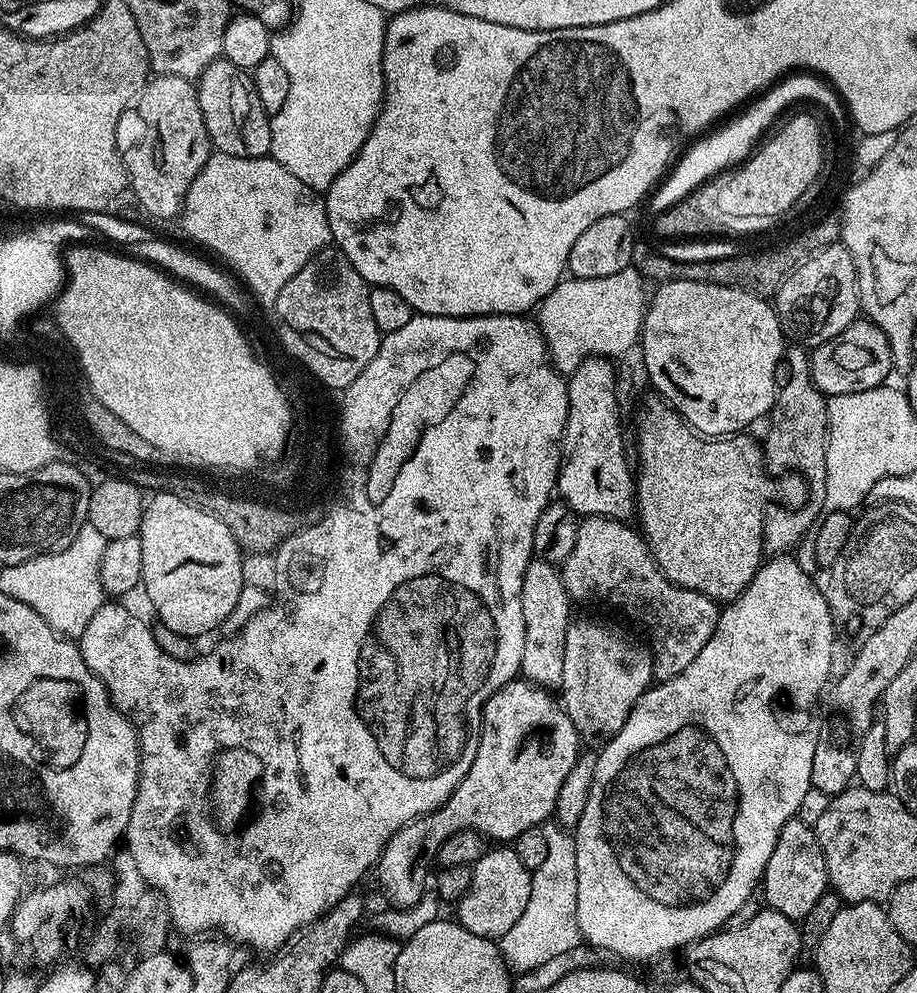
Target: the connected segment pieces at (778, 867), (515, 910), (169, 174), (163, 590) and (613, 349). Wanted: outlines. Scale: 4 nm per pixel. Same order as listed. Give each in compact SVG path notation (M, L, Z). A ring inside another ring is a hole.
M793 818L782 826L778 834L778 842L774 846L774 854L770 854L770 862L766 862L762 877L763 903L778 914L786 914L786 918L802 922L810 909L818 903L824 892L829 891L826 858L822 846L818 846L816 829L813 825Z
M496 846L485 851L483 858L472 868L470 890L455 905L455 919L470 934L478 934L478 938L499 941L501 936L522 918L522 910L526 910L526 902L530 898L530 882L532 874L522 861L518 859L515 847Z
M153 75L140 89L139 104L145 138L126 152L126 180L130 192L132 188L137 202L150 215L160 220L173 219L179 217L184 196L214 151L198 106L196 85L181 76Z
M157 491L156 497L149 499L144 506L144 517L140 523L140 531L138 533L142 542L142 592L148 595L148 600L152 603L152 608L156 611L156 616L173 632L176 636L204 636L207 632L212 632L216 627L223 625L227 621L228 616L234 610L234 606L238 602L238 598L242 594L246 583L244 577L244 560L242 551L238 542L230 530L218 520L216 516L206 512L203 508L196 507L193 502L184 501L182 498L175 497L174 494Z
M633 266L623 268L618 274L610 274L606 278L564 278L559 284L546 294L546 298L538 305L540 320L538 327L548 344L548 355L552 363L562 374L570 374L587 356L603 356L617 358L632 347L637 347L644 327L644 313L646 311L646 280L638 269Z

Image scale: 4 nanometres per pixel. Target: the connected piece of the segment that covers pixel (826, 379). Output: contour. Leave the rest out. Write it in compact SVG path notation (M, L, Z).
M858 318L842 334L830 338L811 351L809 357L814 384L825 397L838 394L858 394L862 390L879 388L894 369L892 347L880 327L867 318Z

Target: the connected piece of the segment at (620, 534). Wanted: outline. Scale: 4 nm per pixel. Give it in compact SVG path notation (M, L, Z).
M585 516L577 523L576 529L578 539L574 542L574 550L570 550L570 558L566 558L562 565L564 585L569 597L573 601L597 600L598 603L637 620L648 635L647 643L652 653L652 675L657 681L672 680L678 674L682 674L682 670L686 670L686 666L690 666L690 662L698 658L702 646L710 642L718 626L721 605L706 598L706 594L698 594L689 588L677 588L671 584L664 577L664 571L656 565L648 541L631 523L611 520L609 516Z

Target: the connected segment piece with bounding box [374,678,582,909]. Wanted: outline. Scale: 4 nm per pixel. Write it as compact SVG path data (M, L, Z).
M523 678L502 685L484 704L484 722L480 730L478 754L466 778L458 782L444 805L402 826L402 830L398 830L398 834L394 834L394 838L390 838L390 842L382 850L374 876L380 879L380 888L389 900L387 903L393 909L410 908L423 898L426 893L424 879L427 878L428 871L429 876L433 871L438 850L442 842L450 838L450 834L471 828L489 841L496 840L492 842L515 842L526 830L540 828L545 823L543 820L555 810L568 775L576 768L580 743L580 731L574 726L574 722L570 722L561 701L549 689Z

